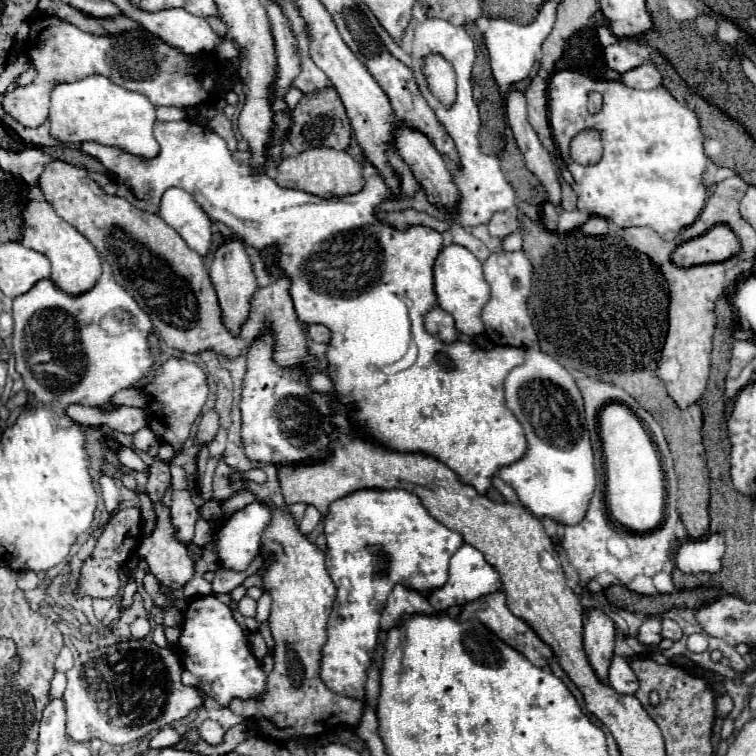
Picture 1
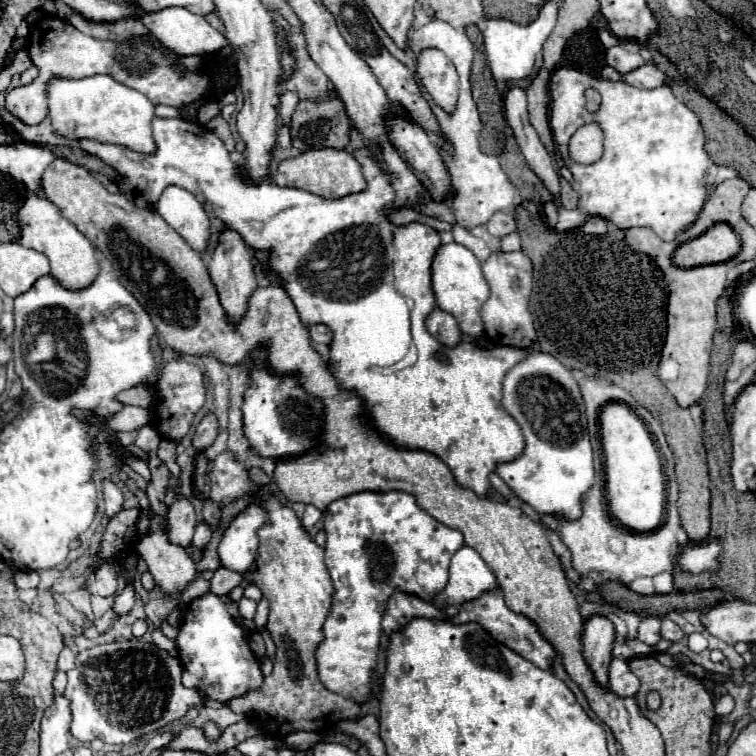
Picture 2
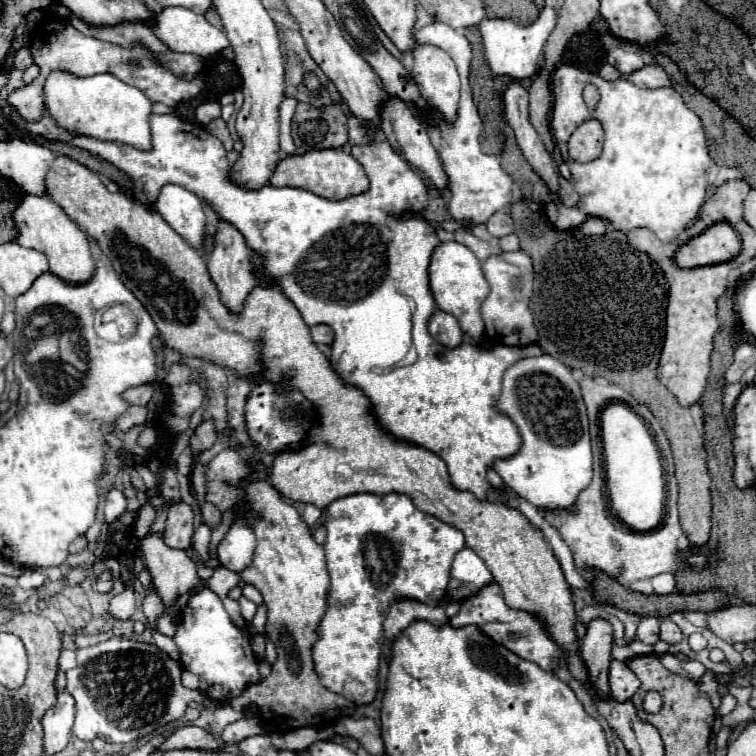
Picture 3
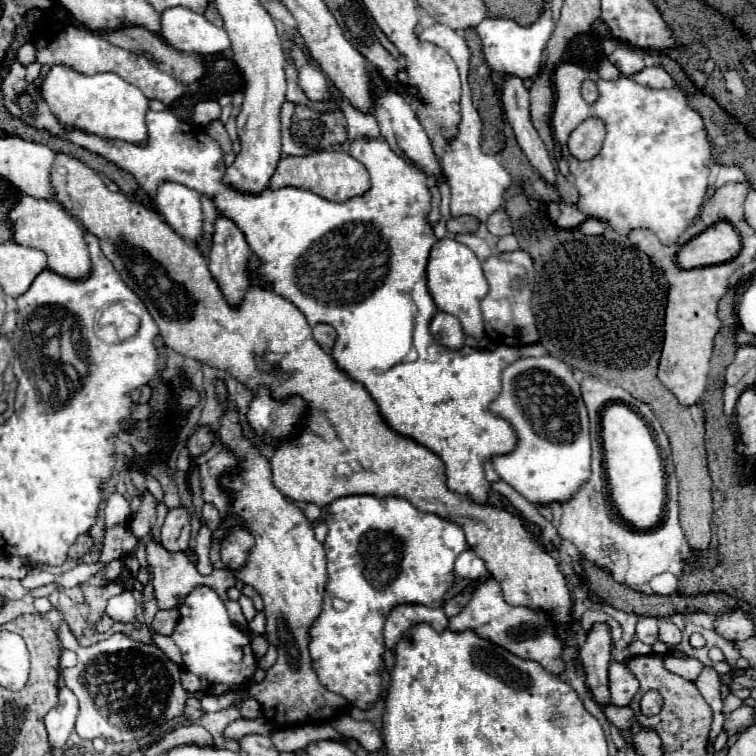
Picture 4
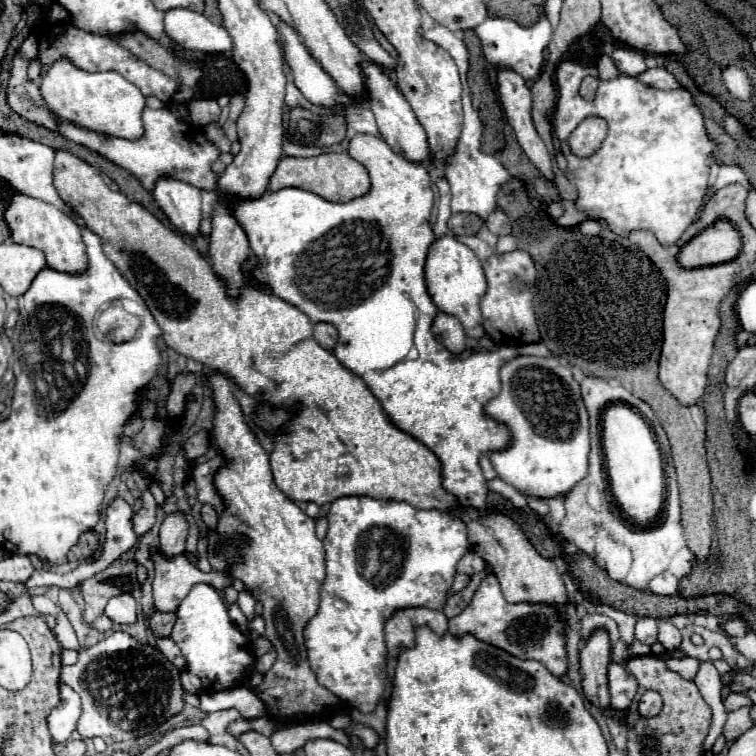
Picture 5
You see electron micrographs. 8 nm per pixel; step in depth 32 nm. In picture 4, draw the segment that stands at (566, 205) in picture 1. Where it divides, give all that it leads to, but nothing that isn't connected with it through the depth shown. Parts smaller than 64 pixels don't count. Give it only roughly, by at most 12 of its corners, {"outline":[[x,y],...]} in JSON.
{"outline":[[558,172],[562,202],[576,204],[576,188]]}

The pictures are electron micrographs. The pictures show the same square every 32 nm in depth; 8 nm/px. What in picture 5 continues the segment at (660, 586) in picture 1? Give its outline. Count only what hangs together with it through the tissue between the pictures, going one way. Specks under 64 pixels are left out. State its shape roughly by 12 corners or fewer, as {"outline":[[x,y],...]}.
{"outline":[[670,572],[650,580],[650,590],[658,595],[678,592],[679,579]]}

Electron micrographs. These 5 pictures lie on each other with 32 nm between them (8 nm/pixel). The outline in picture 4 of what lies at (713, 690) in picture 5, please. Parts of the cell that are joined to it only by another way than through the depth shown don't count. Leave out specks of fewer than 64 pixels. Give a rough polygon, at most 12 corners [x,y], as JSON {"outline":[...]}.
{"outline":[[704,668],[696,680],[702,696],[714,710],[710,742],[724,726],[720,678]]}

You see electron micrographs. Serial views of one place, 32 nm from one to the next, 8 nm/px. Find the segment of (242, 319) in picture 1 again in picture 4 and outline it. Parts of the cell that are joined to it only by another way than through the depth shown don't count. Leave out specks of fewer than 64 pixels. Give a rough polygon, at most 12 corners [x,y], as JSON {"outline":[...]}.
{"outline":[[232,220],[214,224],[208,268],[230,306],[252,288],[248,242]]}

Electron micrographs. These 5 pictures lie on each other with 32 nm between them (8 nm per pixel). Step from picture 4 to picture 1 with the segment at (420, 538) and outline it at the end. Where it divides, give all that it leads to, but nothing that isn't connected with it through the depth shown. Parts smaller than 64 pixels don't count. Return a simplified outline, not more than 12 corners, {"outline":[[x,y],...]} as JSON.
{"outline":[[362,488],[324,520],[338,594],[320,678],[364,700],[392,588],[426,596],[464,544],[416,494]]}

